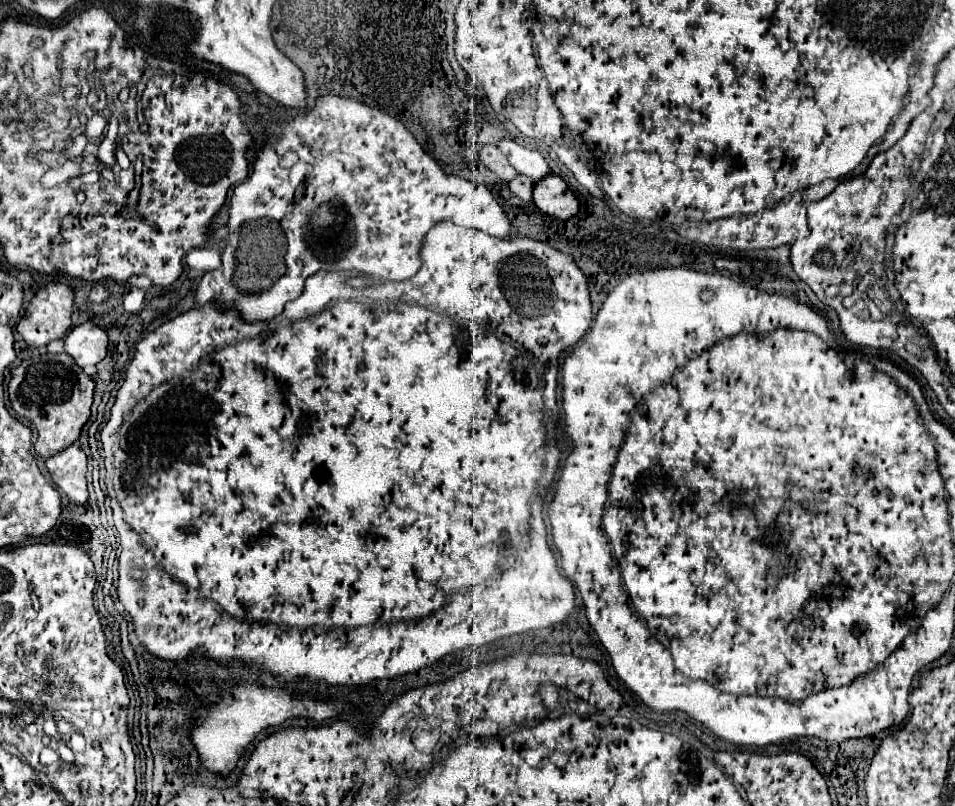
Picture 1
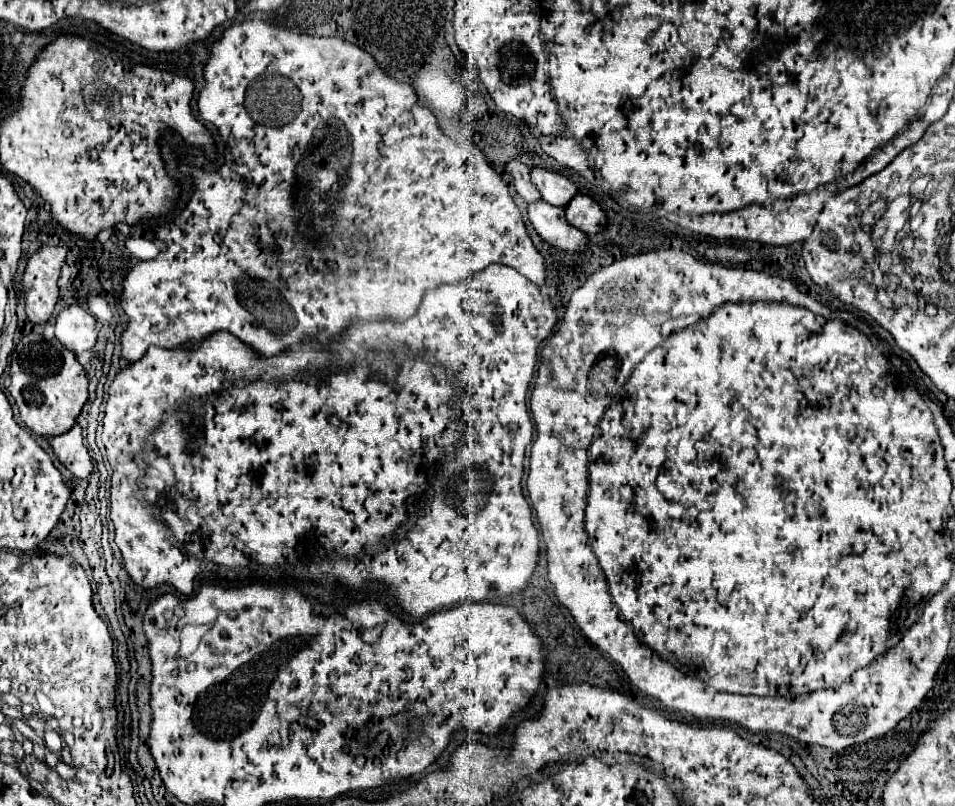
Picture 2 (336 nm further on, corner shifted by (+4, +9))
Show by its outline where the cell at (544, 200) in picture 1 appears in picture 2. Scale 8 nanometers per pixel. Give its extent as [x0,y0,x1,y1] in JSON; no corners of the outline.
[565,195,607,235]

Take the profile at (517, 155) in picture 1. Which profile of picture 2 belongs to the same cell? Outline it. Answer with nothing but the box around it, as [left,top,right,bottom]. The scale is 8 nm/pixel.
[531,167,577,207]

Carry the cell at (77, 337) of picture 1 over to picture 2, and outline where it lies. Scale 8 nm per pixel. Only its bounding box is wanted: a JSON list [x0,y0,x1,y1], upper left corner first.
[55,305,97,353]

